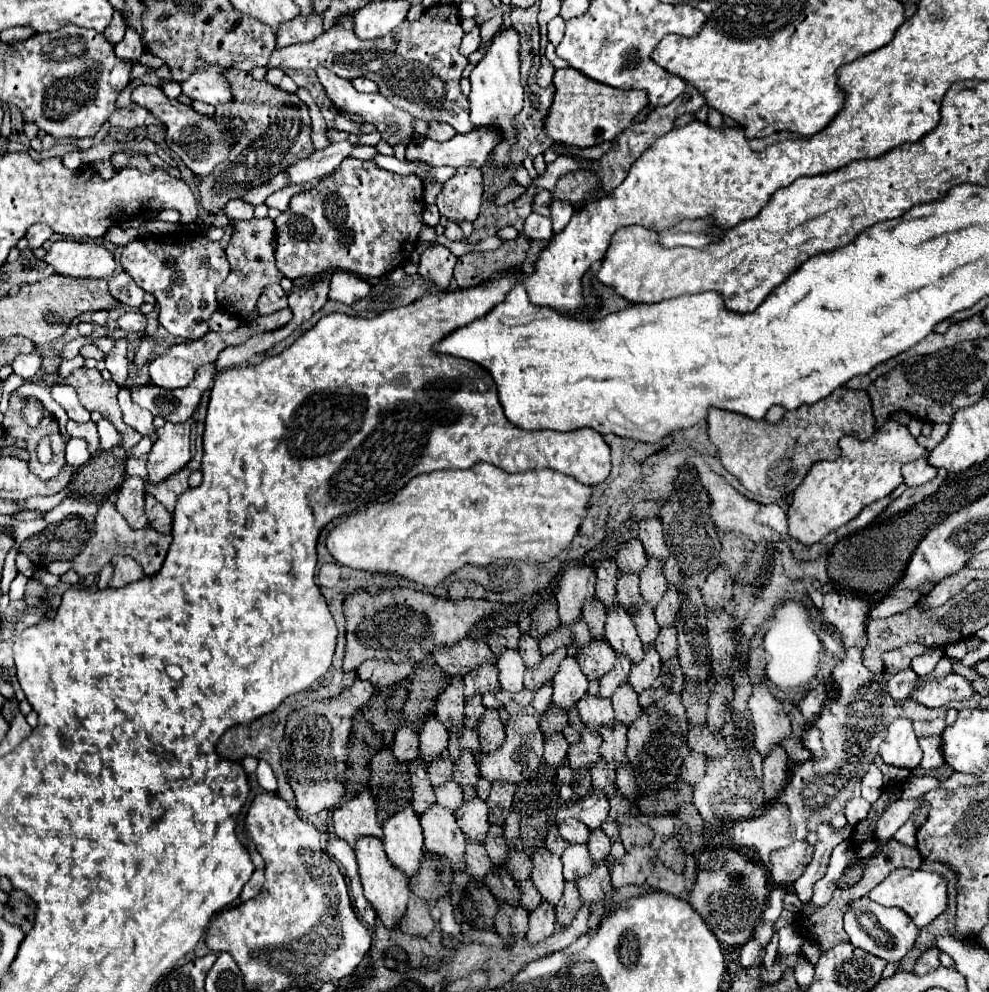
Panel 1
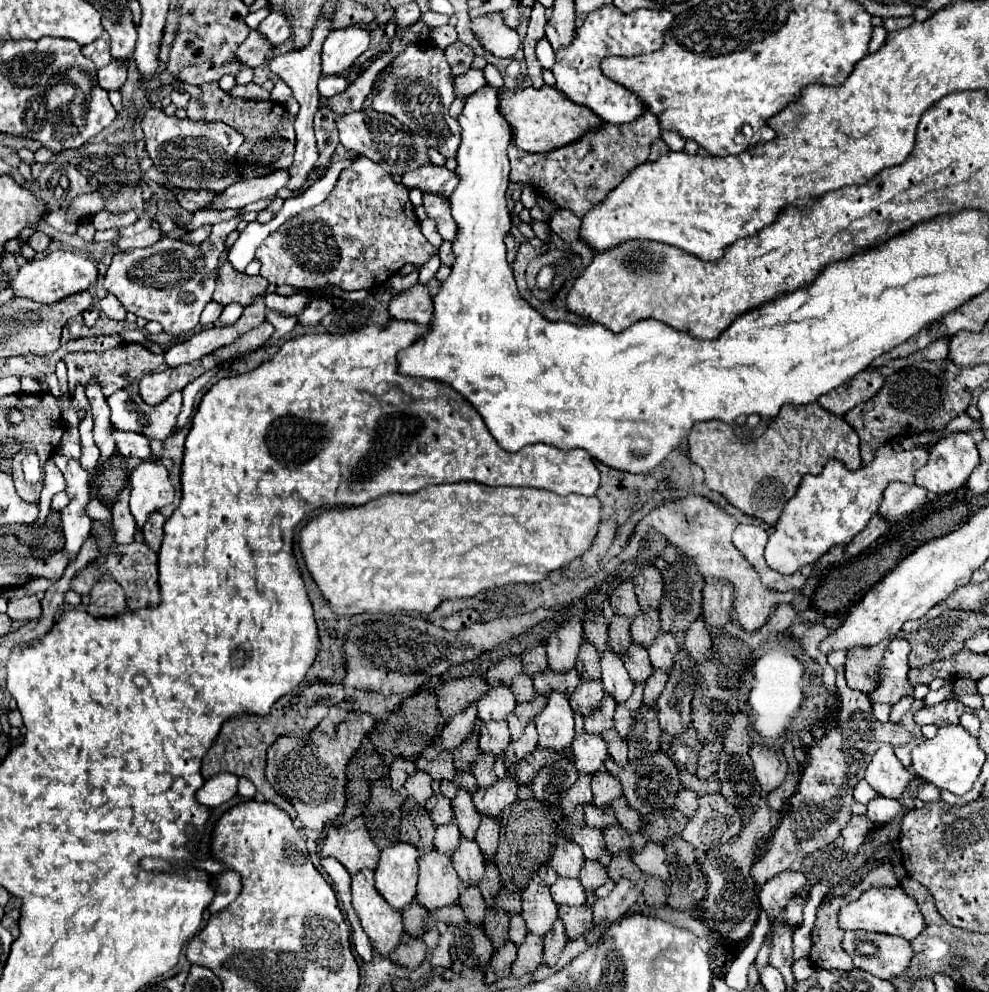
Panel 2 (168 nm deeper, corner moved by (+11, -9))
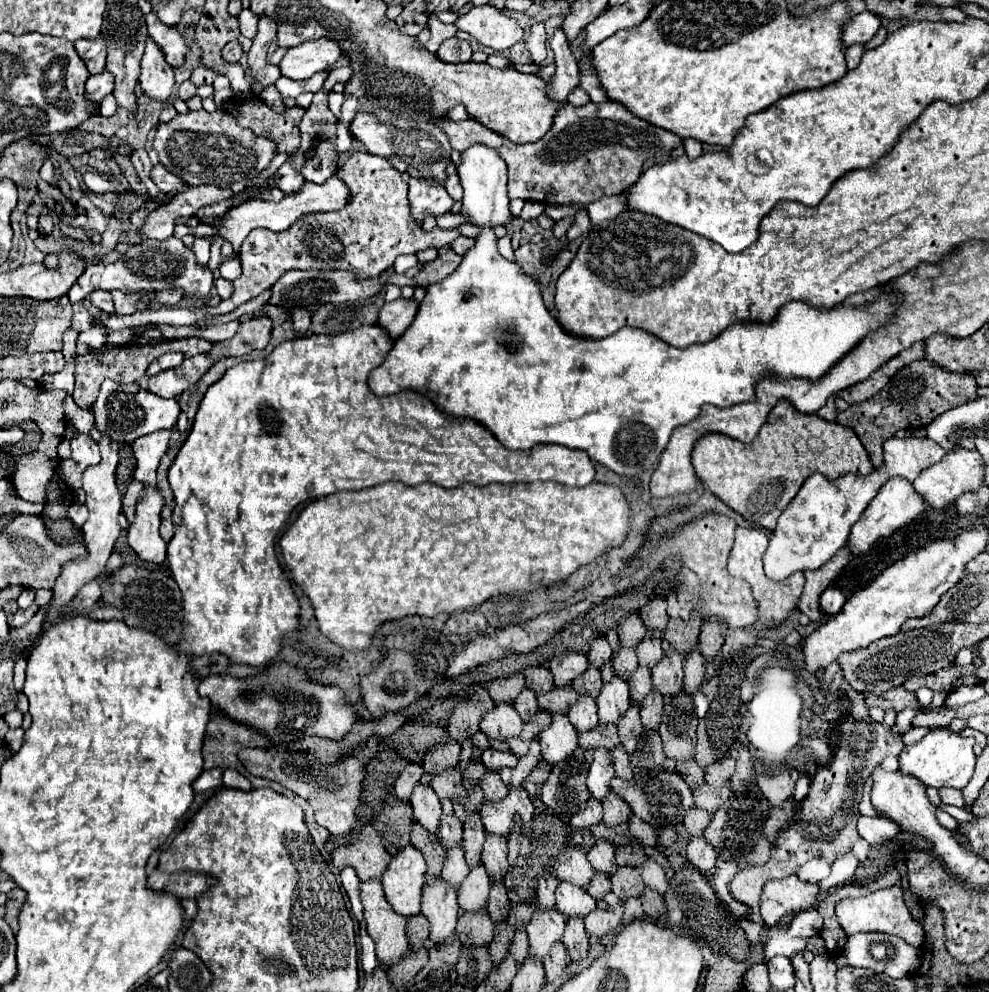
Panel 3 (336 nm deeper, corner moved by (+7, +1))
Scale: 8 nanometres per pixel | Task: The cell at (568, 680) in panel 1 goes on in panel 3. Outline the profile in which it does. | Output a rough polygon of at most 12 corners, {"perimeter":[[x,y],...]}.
{"perimeter":[[554,712],[540,732],[542,758],[548,764],[576,750],[578,732],[566,714]]}

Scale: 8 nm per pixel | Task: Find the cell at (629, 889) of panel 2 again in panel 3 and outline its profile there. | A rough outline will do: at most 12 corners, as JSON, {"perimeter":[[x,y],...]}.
{"perimeter":[[624,902],[592,910],[586,930],[596,938],[622,924]]}

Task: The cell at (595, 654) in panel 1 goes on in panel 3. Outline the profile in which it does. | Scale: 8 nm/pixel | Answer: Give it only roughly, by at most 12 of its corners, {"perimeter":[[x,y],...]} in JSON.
{"perimeter":[[582,694],[568,718],[578,732],[598,724],[596,698]]}

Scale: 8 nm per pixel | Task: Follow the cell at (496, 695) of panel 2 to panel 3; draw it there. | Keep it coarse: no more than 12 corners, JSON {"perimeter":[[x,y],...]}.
{"perimeter":[[506,702],[486,712],[480,730],[498,740],[518,736],[524,722]]}

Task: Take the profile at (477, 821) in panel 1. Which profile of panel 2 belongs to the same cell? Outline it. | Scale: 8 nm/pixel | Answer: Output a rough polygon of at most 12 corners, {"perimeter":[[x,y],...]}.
{"perimeter":[[460,838],[452,864],[462,886],[484,878],[484,856],[474,840]]}

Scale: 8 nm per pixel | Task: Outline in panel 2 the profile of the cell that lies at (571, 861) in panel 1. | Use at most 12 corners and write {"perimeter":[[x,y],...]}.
{"perimeter":[[576,878],[550,886],[556,904],[582,906],[586,894]]}

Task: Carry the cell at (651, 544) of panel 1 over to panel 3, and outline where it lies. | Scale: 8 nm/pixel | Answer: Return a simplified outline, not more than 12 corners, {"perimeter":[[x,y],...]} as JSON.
{"perimeter":[[648,600],[640,608],[646,626],[664,630],[668,622],[666,600]]}

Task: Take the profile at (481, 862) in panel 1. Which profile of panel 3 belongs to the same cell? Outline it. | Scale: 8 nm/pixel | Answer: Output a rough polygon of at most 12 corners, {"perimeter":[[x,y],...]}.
{"perimeter":[[488,910],[460,912],[456,932],[466,946],[492,940]]}

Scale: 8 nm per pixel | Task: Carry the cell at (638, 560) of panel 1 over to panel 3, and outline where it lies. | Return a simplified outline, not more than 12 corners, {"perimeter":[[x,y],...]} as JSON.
{"perimeter":[[638,612],[626,614],[618,624],[622,644],[636,646],[646,626]]}

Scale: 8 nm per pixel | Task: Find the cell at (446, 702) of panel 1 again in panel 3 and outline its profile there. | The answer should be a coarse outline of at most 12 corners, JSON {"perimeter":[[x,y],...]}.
{"perimeter":[[458,766],[434,774],[430,786],[438,798],[466,796]]}

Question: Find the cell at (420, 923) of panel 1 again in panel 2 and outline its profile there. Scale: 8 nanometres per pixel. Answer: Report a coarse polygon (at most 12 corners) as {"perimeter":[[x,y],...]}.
{"perimeter":[[402,936],[390,960],[414,970],[426,958],[422,938]]}

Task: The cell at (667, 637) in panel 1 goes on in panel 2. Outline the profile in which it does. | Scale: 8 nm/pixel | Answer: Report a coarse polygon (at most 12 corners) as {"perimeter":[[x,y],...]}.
{"perimeter":[[654,670],[644,686],[644,704],[656,706],[668,676]]}

